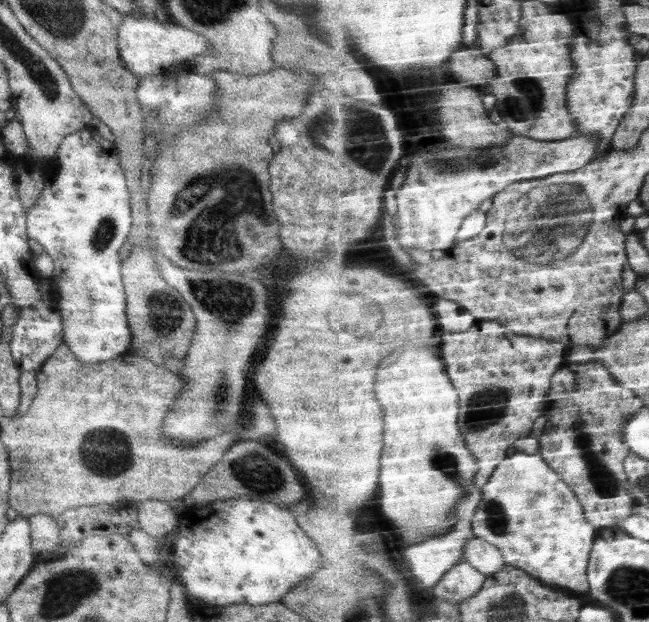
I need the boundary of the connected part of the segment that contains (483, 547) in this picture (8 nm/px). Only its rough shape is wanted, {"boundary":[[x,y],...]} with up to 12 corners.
{"boundary":[[474,536],[466,547],[467,561],[492,575],[506,568],[503,553]]}

